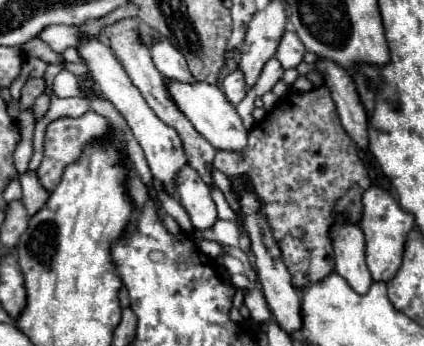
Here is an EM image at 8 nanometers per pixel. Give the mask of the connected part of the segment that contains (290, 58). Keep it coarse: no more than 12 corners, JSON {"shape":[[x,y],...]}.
{"shape":[[287,31],[275,57],[283,69],[303,61],[305,45],[293,31]]}

